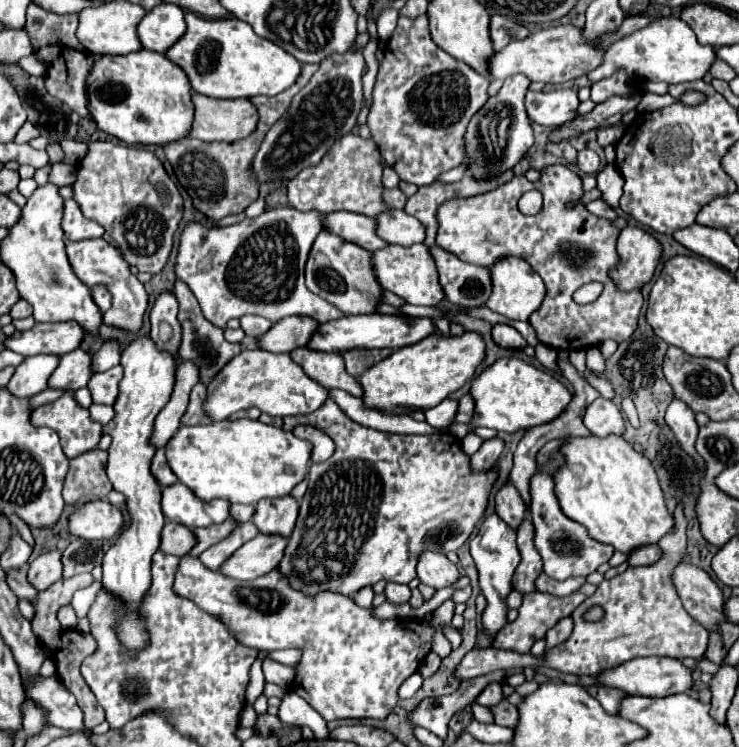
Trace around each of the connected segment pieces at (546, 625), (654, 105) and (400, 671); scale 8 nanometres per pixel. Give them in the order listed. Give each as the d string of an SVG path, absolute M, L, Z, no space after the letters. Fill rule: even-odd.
M583 584L575 594L565 596L565 598L557 598L557 596L547 594L547 592L531 592L531 594L525 594L525 596L523 596L523 604L521 604L521 608L519 608L517 620L513 620L511 624L507 624L507 626L495 636L493 646L495 646L497 650L515 650L517 654L529 654L529 652L531 652L531 646L533 646L537 640L545 638L545 632L547 632L547 630L551 630L561 618L569 616L587 596L595 594L595 590L597 590L597 586L593 586L593 584Z
M645 92L643 100L639 102L637 110L643 114L643 112L653 112L653 110L659 110L659 108L665 108L665 106L671 106L675 102L675 98L671 94L651 94L651 92Z
M181 558L179 570L175 574L175 592L193 600L203 612L219 618L227 630L243 644L255 650L301 650L301 660L295 664L293 692L307 700L327 722L341 718L385 718L397 704L399 686L419 670L425 656L431 652L431 642L435 630L443 632L443 626L451 624L455 604L451 600L443 602L429 620L381 620L375 618L373 608L357 606L349 596L333 594L331 590L321 590L315 596L295 590L281 570L271 570L265 576L239 582L221 576L219 572L207 570L199 558Z

